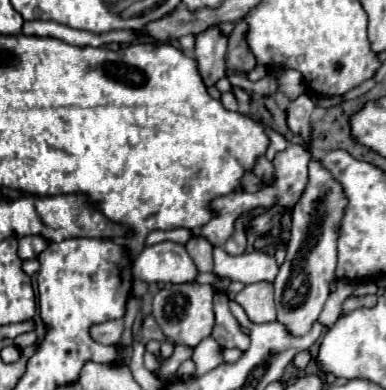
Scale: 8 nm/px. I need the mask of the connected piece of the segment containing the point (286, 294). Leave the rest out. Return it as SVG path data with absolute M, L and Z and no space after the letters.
M317 159L309 167L309 185L301 201L293 209L291 221L291 239L287 243L287 259L279 269L275 279L275 309L277 321L287 327L293 337L305 335L317 321L327 297L329 283L335 279L337 265L337 229L343 217L345 197L331 173L325 171Z

